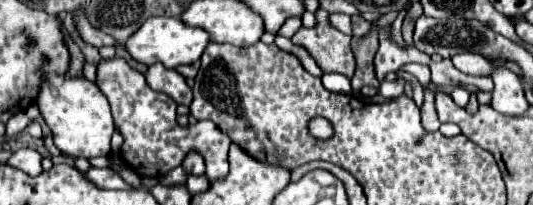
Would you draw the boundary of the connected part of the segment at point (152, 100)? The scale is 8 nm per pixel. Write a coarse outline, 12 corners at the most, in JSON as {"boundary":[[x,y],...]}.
{"boundary":[[115,56],[97,64],[121,156],[157,178],[203,156],[229,174],[229,136],[209,120],[179,126],[177,103]]}

